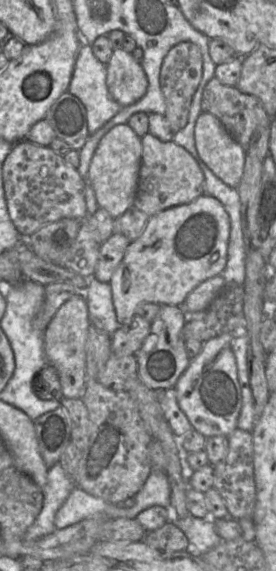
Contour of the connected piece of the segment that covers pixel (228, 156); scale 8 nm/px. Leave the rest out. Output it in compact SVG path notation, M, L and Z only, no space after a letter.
M201 112L195 125L195 145L202 161L232 188L238 187L243 176L246 149L227 131L220 120L210 112Z

